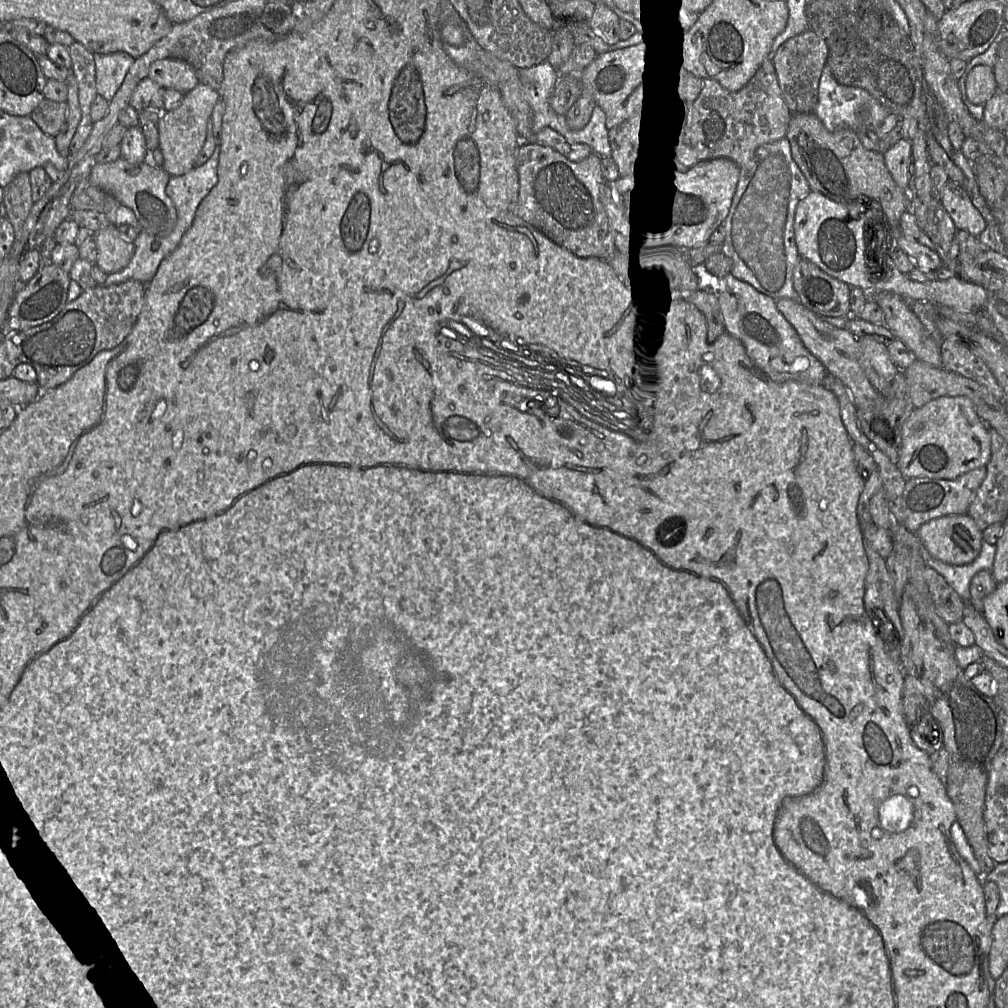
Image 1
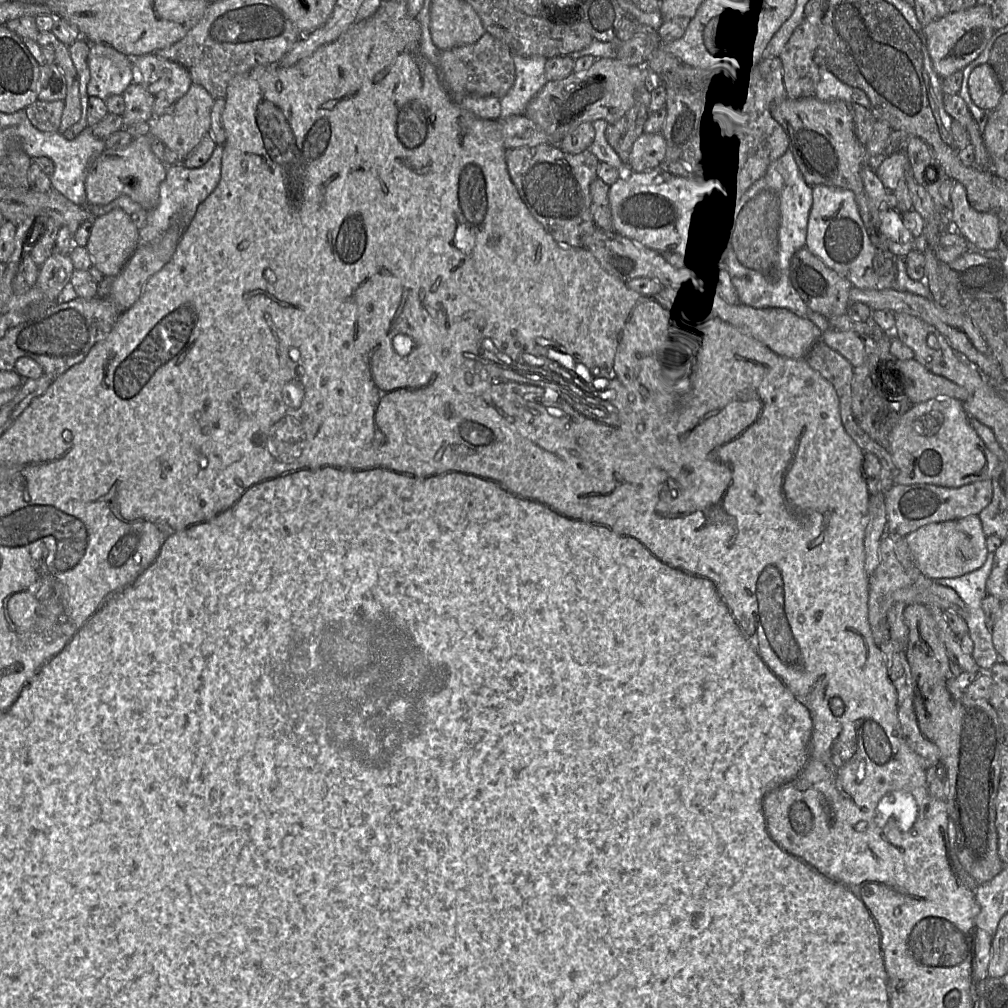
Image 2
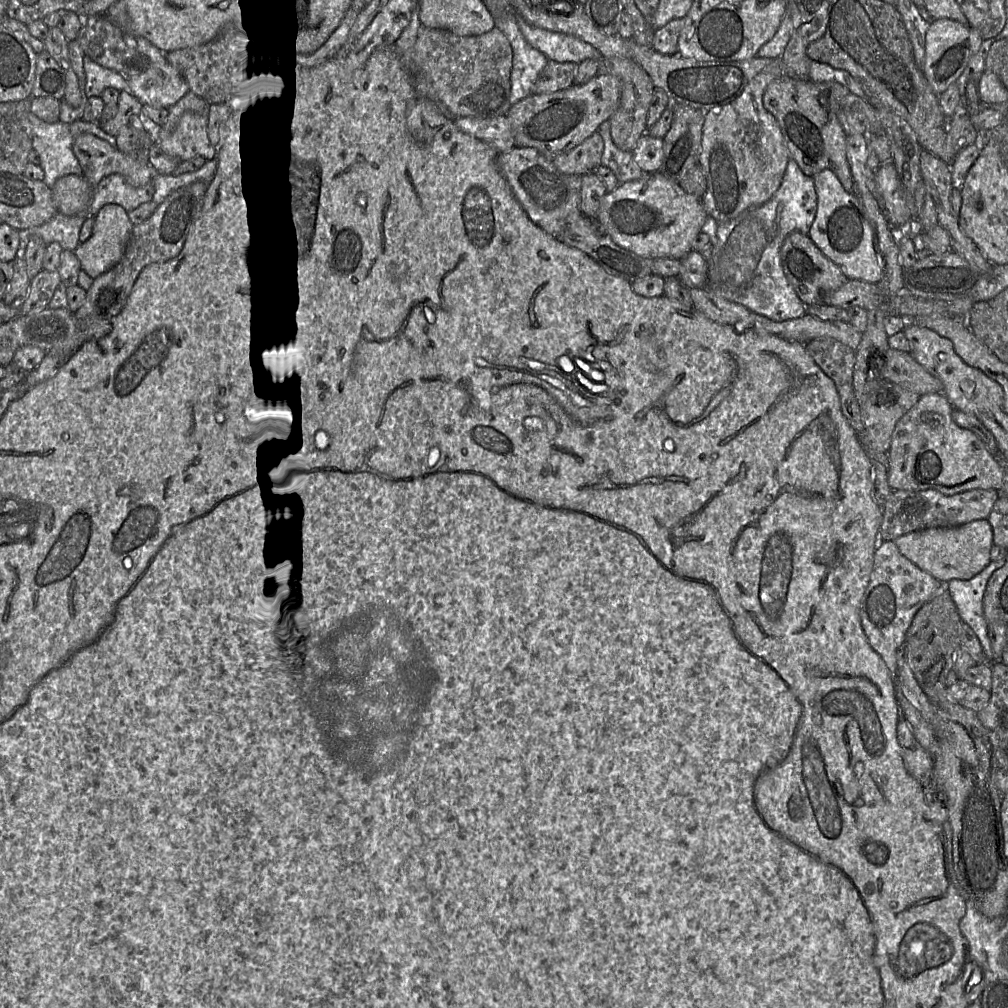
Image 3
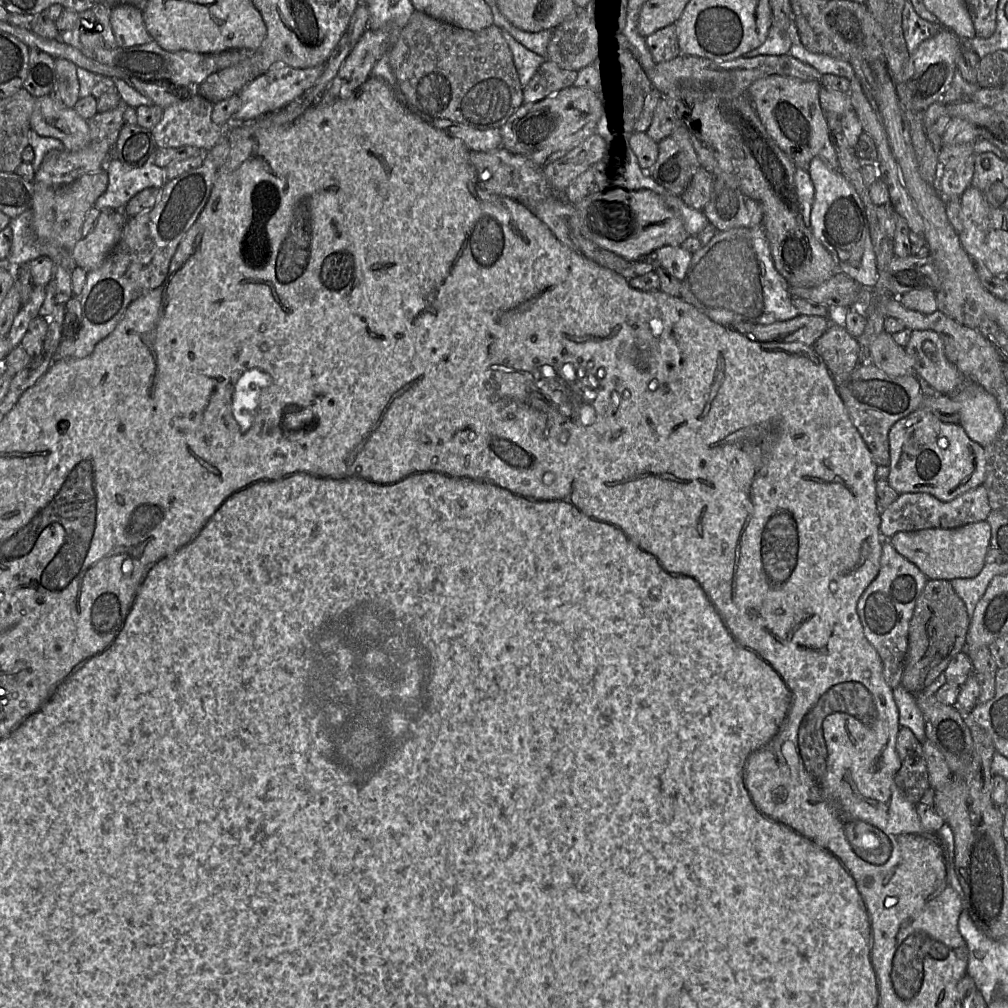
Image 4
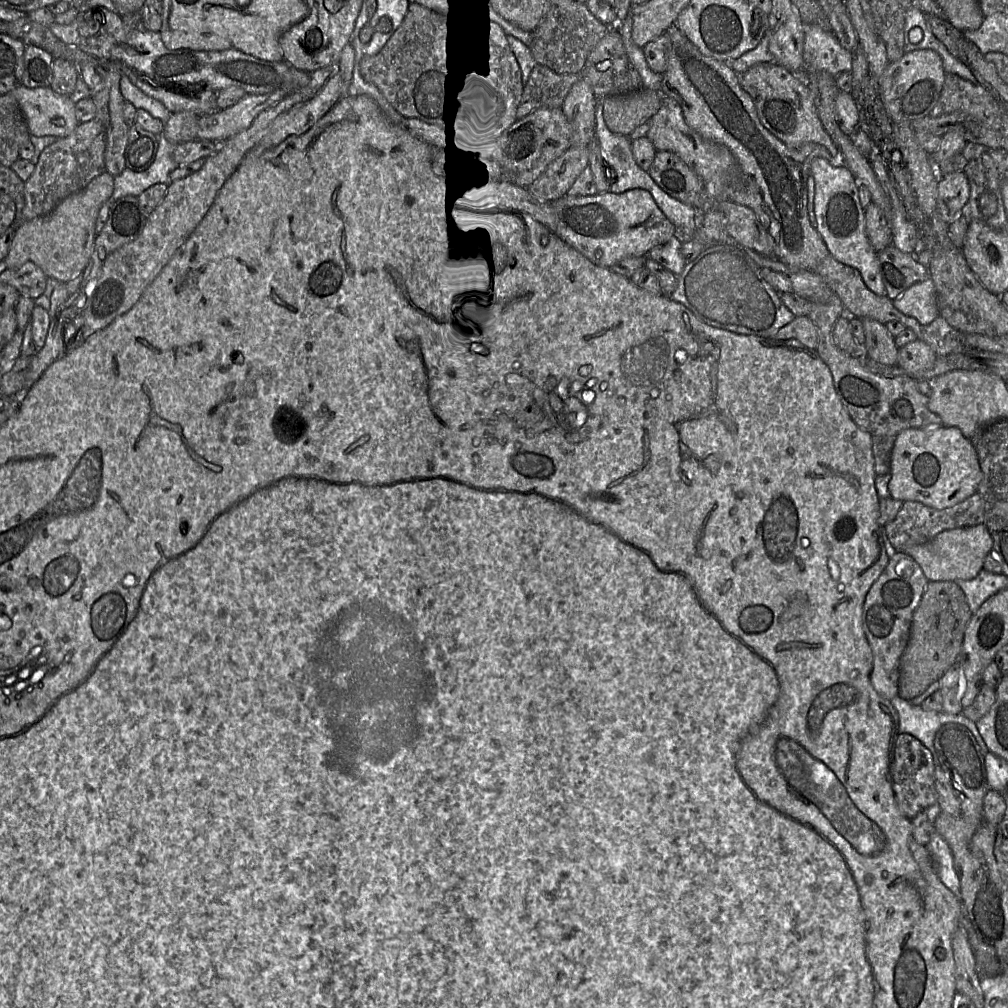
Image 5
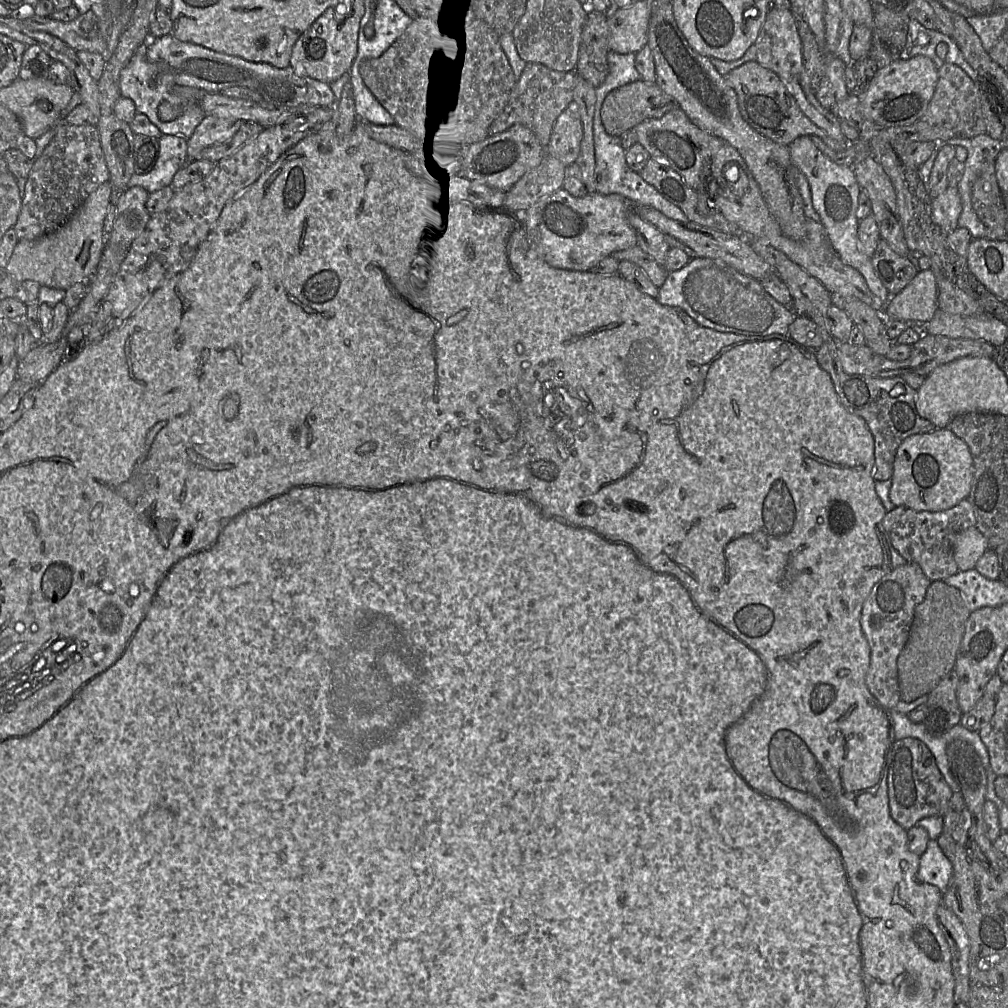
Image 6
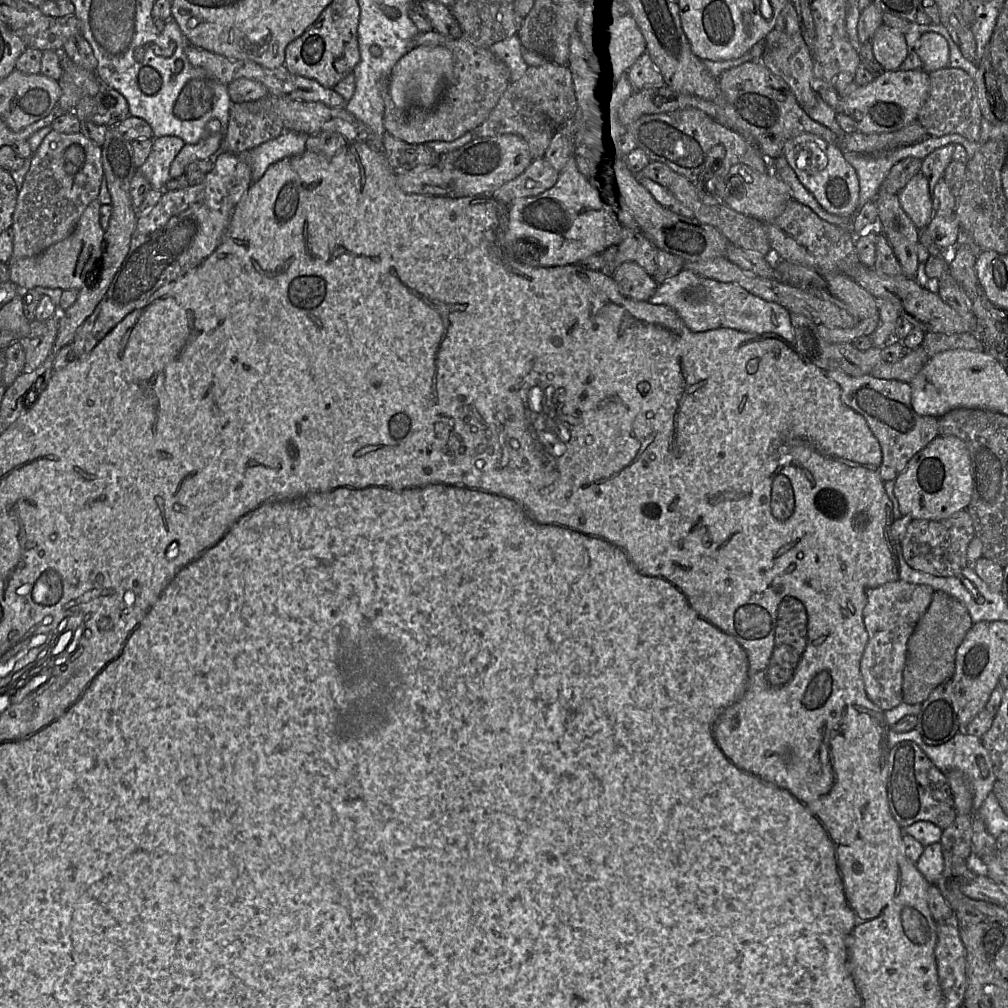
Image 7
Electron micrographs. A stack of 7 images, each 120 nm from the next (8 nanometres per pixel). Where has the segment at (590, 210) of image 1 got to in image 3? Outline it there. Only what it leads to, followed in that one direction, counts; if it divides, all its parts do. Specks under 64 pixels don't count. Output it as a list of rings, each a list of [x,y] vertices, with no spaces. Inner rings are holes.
[[[514,147],[498,154],[497,167],[509,184],[515,198],[529,219],[553,237],[558,237],[571,213],[580,211],[580,191],[583,175],[567,175],[559,172],[537,149]]]

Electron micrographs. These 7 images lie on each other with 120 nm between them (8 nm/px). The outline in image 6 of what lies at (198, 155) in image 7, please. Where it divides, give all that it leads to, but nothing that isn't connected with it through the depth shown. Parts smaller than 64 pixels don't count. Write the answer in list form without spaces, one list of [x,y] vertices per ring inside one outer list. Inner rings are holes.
[[[212,115],[204,117],[187,140],[188,161],[194,161],[195,157],[205,148],[230,140],[242,124],[243,121],[237,119],[225,119]]]

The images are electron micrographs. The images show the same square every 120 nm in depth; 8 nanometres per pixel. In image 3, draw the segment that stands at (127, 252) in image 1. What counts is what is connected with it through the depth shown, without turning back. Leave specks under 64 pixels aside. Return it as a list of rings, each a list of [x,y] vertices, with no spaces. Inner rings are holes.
[[[118,204],[103,206],[94,216],[92,235],[74,250],[81,266],[91,278],[96,278],[113,268],[122,258],[133,229],[128,212]]]

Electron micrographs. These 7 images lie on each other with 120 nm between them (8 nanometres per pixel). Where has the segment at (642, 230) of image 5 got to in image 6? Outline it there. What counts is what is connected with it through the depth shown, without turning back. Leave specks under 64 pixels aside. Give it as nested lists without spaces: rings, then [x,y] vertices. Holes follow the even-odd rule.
[[[560,188],[522,212],[521,220],[532,245],[547,264],[559,269],[586,271],[593,270],[602,259],[614,252],[637,245],[636,232],[628,222],[628,214],[634,209],[634,203],[620,194],[587,193],[583,197],[574,197]]]

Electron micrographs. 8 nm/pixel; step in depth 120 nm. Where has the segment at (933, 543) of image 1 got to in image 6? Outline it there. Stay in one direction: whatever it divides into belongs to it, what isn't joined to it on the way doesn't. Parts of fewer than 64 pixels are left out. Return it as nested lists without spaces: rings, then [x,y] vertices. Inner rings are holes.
[[[976,526],[949,534],[948,545],[961,571],[976,569],[980,558],[990,549],[988,539]]]

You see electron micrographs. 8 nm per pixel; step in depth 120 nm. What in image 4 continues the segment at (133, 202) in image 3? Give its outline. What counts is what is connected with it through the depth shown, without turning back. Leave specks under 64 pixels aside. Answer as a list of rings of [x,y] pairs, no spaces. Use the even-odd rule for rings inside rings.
[[[155,152],[141,167],[130,167],[116,157],[110,158],[104,170],[108,174],[106,191],[97,199],[93,208],[98,210],[123,210],[130,199],[148,188],[162,189],[167,183],[166,168],[154,162]]]

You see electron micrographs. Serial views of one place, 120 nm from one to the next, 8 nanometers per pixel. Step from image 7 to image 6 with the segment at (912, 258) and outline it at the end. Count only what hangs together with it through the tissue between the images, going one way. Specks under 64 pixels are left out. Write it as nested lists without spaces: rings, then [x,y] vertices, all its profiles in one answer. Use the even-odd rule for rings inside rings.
[[[871,157],[853,166],[856,179],[872,204],[872,213],[880,236],[899,255],[908,257],[909,250],[898,213],[896,192],[883,167]]]

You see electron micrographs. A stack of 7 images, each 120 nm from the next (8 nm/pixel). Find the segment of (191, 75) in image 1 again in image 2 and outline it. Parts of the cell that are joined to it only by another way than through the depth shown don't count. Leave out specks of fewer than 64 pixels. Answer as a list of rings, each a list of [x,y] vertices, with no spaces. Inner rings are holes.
[[[154,52],[133,58],[133,71],[135,81],[149,93],[155,97],[165,96],[174,103],[186,94],[192,84],[185,67]]]

